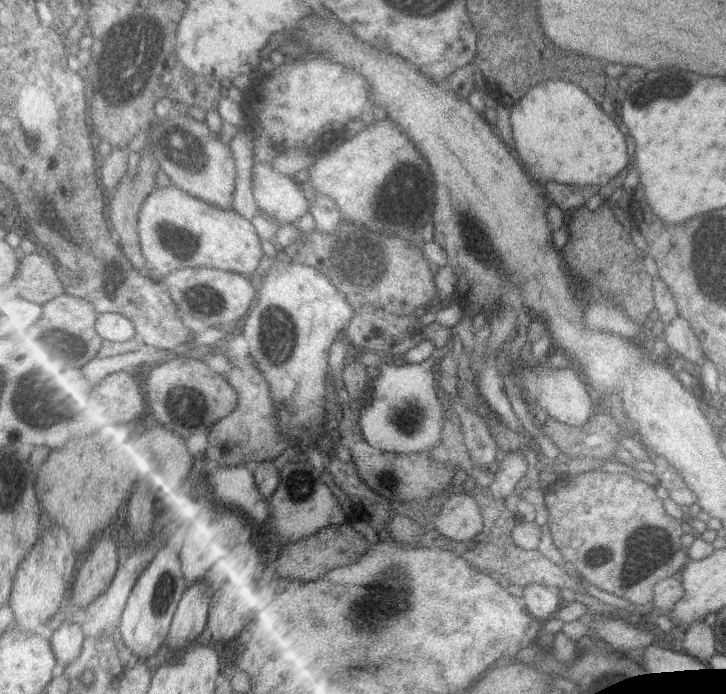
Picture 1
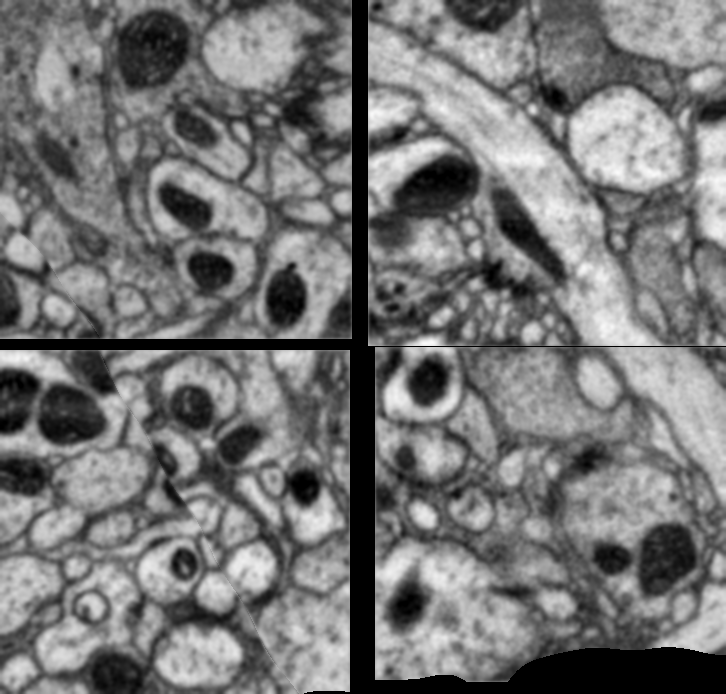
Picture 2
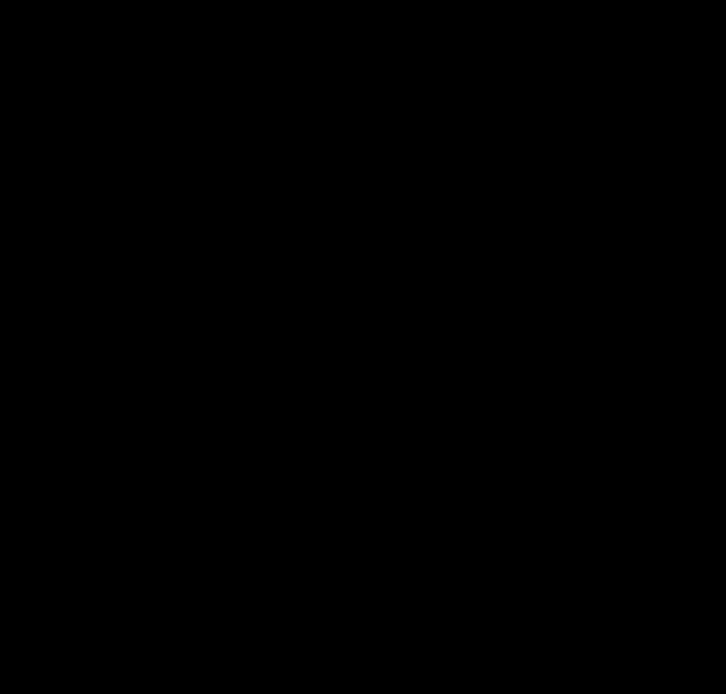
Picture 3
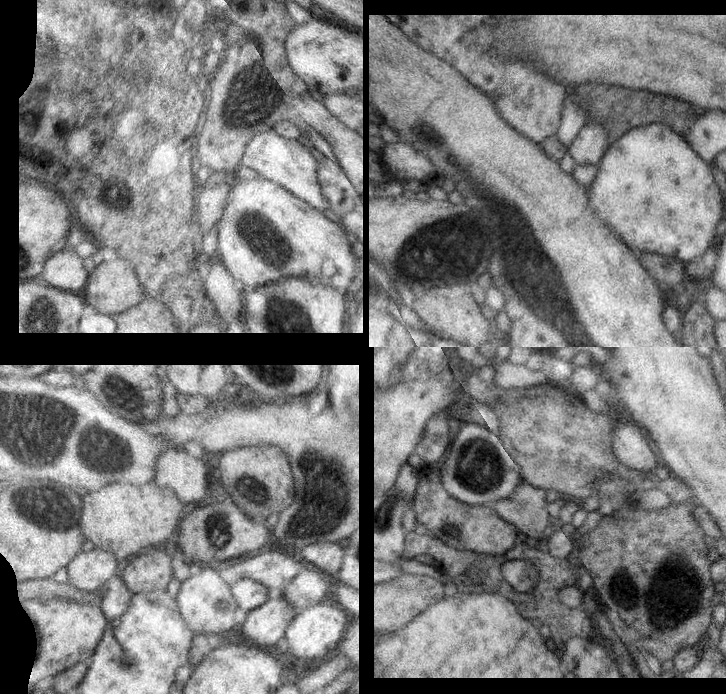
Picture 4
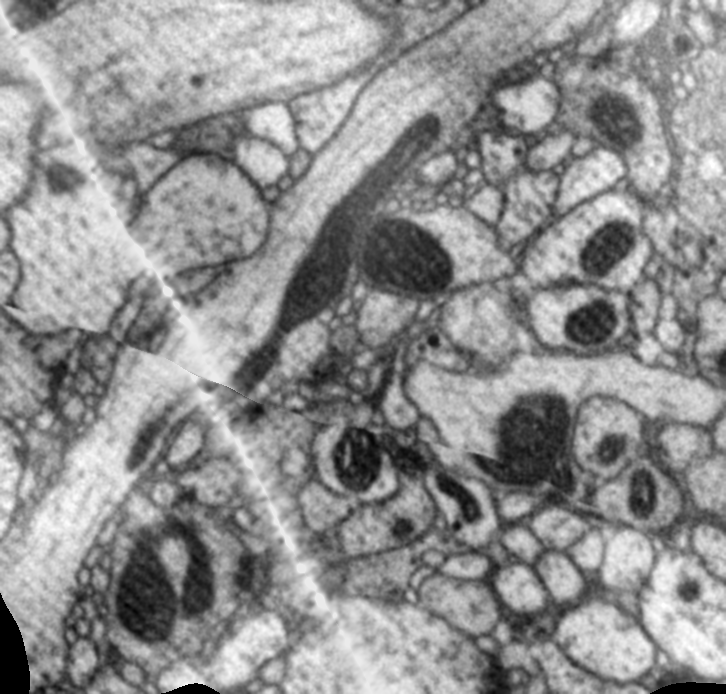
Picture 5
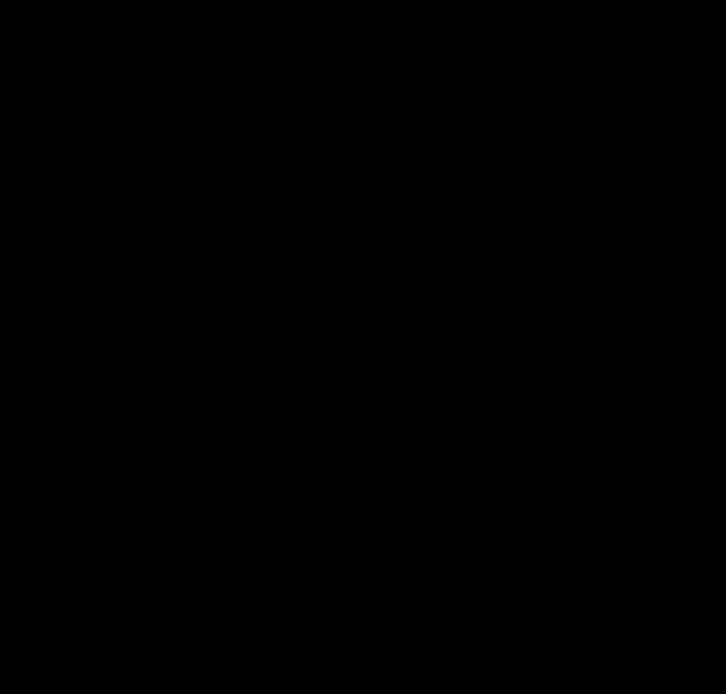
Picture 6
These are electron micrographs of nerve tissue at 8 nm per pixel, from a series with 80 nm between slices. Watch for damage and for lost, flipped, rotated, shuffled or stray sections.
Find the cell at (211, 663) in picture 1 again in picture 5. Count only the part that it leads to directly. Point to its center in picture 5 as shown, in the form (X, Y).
(598, 637)

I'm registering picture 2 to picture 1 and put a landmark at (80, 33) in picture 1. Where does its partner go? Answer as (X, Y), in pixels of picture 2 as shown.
(107, 5)

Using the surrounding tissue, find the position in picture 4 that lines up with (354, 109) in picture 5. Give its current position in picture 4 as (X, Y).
(496, 108)

